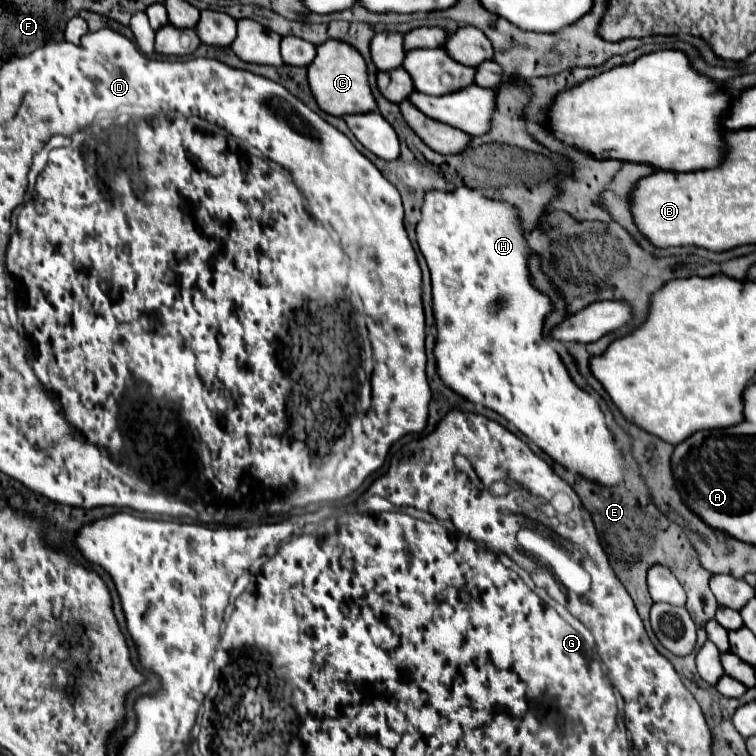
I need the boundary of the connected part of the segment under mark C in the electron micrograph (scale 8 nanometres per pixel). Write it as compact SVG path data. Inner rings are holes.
M328 40L316 48L316 58L308 66L308 82L318 106L332 116L366 114L378 110L376 98L368 82L368 68L362 54L348 42Z

